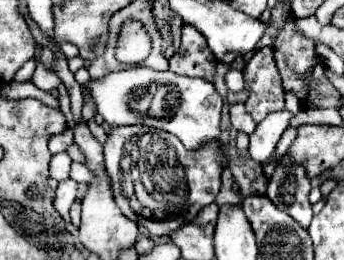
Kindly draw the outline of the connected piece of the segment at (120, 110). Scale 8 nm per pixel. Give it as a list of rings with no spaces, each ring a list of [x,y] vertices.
[[[149,67],[125,69],[109,73],[103,79],[89,81],[91,95],[97,103],[97,113],[105,119],[107,127],[117,125],[149,125],[173,133],[181,139],[185,149],[197,151],[205,143],[217,143],[221,149],[221,165],[227,167],[229,155],[221,143],[221,109],[223,99],[211,83],[177,75],[173,71],[155,71]]]

